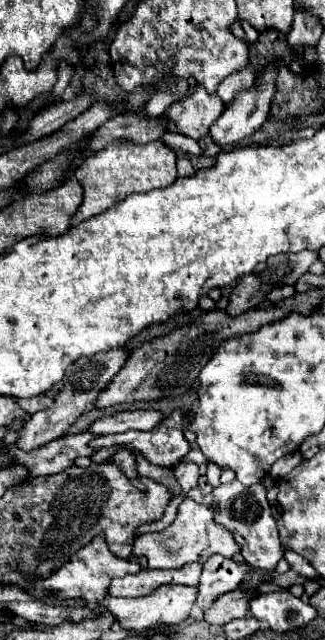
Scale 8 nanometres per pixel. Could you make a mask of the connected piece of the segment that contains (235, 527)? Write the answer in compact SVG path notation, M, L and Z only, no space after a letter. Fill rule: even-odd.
M234 480L230 484L220 484L208 496L202 494L200 486L194 486L184 498L202 502L202 504L212 506L212 508L218 508L214 520L232 532L234 540L240 544L240 554L244 556L244 560L248 564L252 564L254 568L260 568L260 570L276 568L276 562L284 556L284 548L282 548L280 536L278 536L276 522L272 518L270 504L266 500L266 488L262 484L244 486L238 480Z

